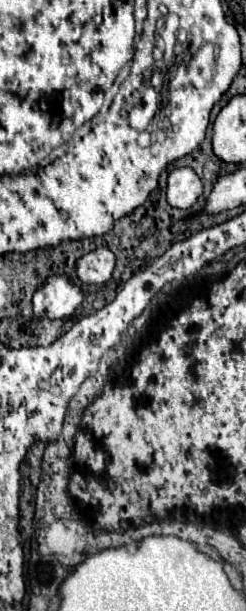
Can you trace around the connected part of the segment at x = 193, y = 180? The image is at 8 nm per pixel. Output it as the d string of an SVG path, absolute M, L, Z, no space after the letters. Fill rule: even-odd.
M191 167L173 169L167 179L167 203L177 209L189 209L203 193L203 183Z

